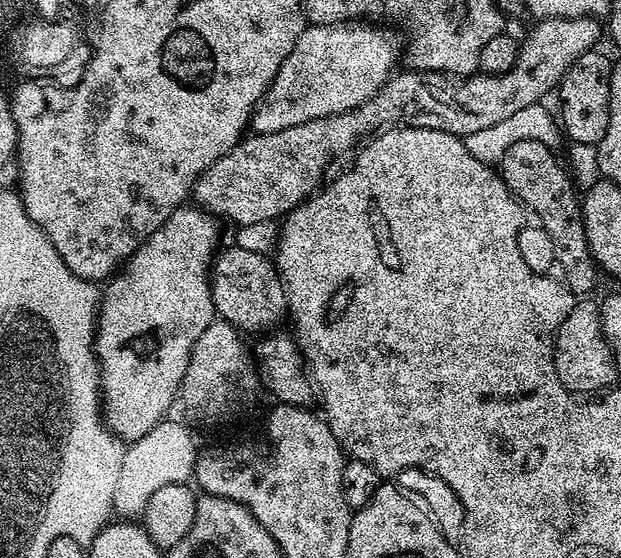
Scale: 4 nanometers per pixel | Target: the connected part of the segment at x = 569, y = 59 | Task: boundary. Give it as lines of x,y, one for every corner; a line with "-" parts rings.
591,16
537,19
535,23
528,37
519,41
516,65
501,76
473,74
457,78
447,72
397,71
374,98
354,110
314,118
314,122
302,122
302,126
290,126
290,130
274,130
274,134
245,135
196,179
195,203
221,221
233,220
236,226
275,221
316,195
325,183
324,171
335,156
351,153
377,130
389,126
425,128
463,138
503,122
517,110
541,103
543,96
559,85
566,70
599,45
596,43
600,36
602,40
602,24

